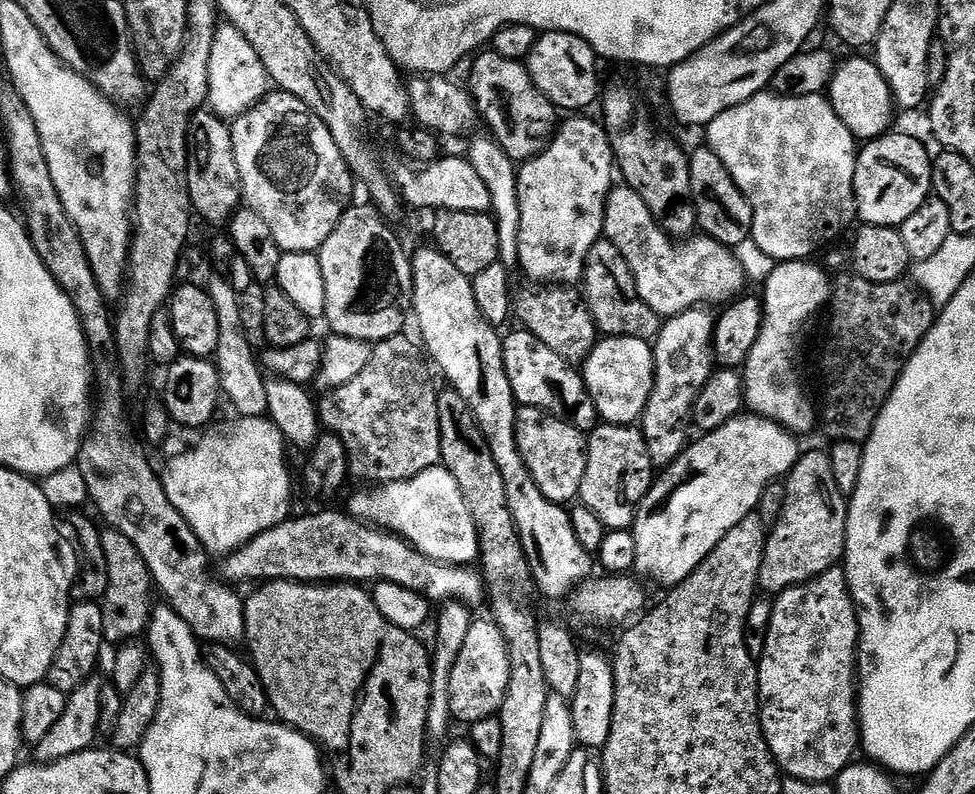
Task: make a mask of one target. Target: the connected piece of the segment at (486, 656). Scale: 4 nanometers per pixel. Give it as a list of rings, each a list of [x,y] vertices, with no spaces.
[[[495,619],[475,620],[470,623],[470,634],[466,634],[466,643],[454,662],[450,676],[450,696],[452,715],[465,726],[476,724],[488,716],[499,713],[512,677],[512,659],[506,638]]]

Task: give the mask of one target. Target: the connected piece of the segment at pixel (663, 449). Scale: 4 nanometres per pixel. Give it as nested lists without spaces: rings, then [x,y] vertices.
[[[704,306],[687,308],[665,319],[660,337],[654,340],[656,377],[642,417],[644,441],[653,469],[670,467],[690,443],[688,428],[692,407],[714,371],[714,337],[710,335],[710,326],[716,326],[717,317],[708,313],[708,310]]]

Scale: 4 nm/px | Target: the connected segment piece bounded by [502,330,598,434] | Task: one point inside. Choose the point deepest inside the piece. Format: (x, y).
(539, 378)

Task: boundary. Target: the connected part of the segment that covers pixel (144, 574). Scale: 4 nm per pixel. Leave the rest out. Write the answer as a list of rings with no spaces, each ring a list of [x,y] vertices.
[[[105,527],[101,531],[102,554],[106,554],[108,567],[108,588],[102,594],[102,626],[104,639],[109,645],[119,645],[125,640],[143,637],[152,621],[152,592],[154,596],[154,581],[142,554],[138,554],[138,546],[126,538],[116,528]]]

